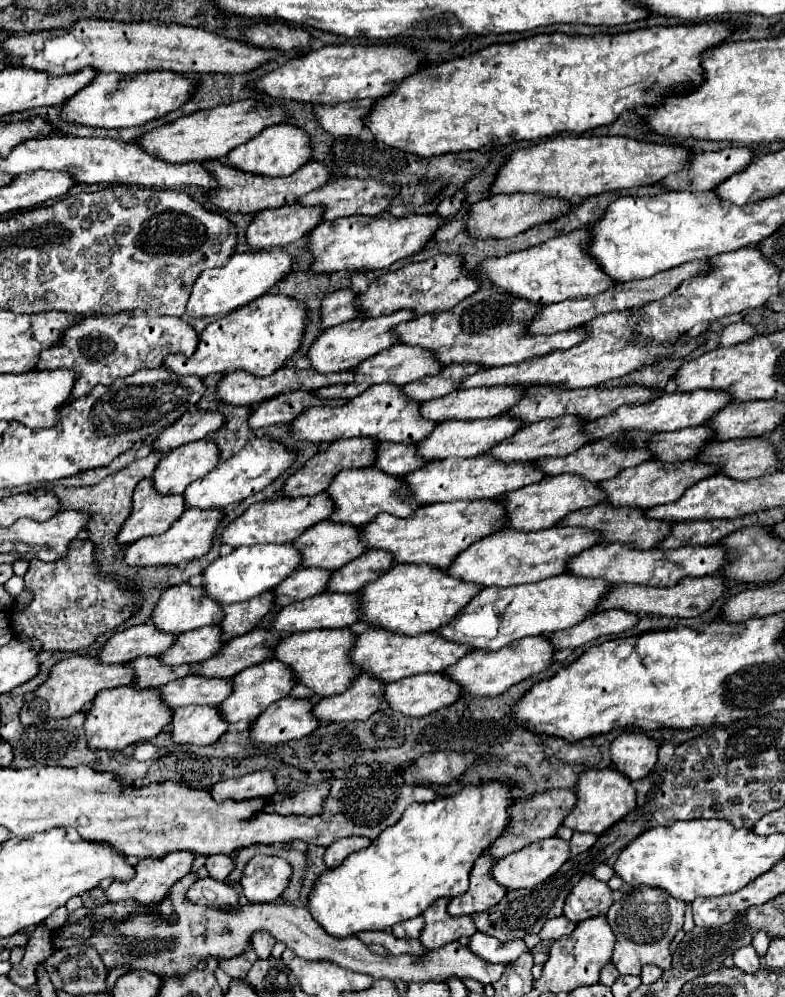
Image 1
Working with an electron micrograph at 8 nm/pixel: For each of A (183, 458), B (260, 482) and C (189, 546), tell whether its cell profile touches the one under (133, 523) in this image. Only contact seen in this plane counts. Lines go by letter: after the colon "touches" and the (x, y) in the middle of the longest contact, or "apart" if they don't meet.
A: touches (160, 493)
B: touches (183, 501)
C: touches (160, 533)

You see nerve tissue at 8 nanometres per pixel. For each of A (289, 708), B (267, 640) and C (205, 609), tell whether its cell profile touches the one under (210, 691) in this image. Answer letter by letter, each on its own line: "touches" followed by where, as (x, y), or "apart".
A: apart
B: touches (210, 677)
C: apart

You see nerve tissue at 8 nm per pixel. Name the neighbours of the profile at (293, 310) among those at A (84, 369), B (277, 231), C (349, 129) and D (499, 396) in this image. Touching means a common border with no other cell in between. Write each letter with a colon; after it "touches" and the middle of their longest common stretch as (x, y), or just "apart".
A: touches (181, 353)
B: apart
C: apart
D: apart

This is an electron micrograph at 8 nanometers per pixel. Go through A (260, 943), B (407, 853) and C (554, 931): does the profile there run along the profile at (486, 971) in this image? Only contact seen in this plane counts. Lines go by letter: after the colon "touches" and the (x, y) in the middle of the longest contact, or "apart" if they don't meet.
A: touches (264, 932)
B: touches (325, 930)
C: apart

